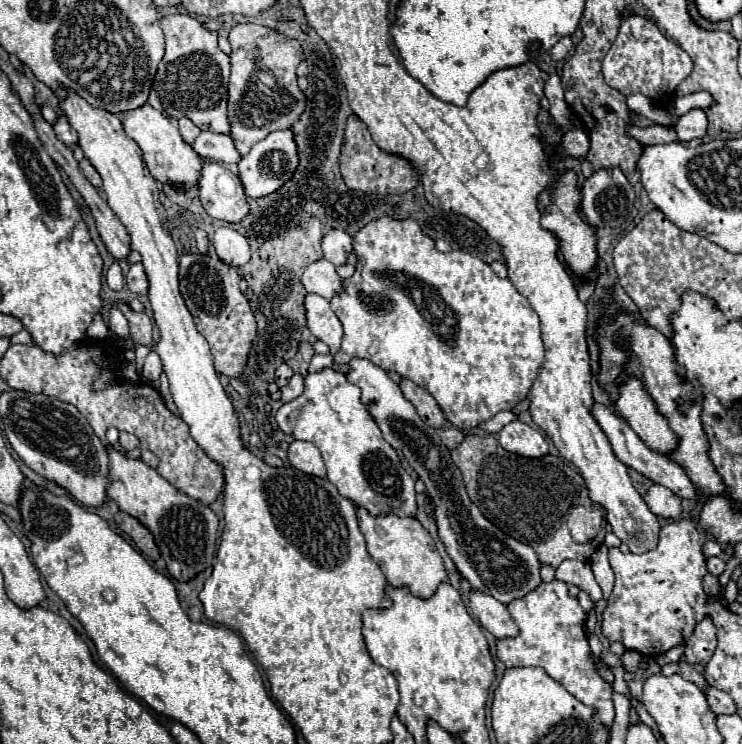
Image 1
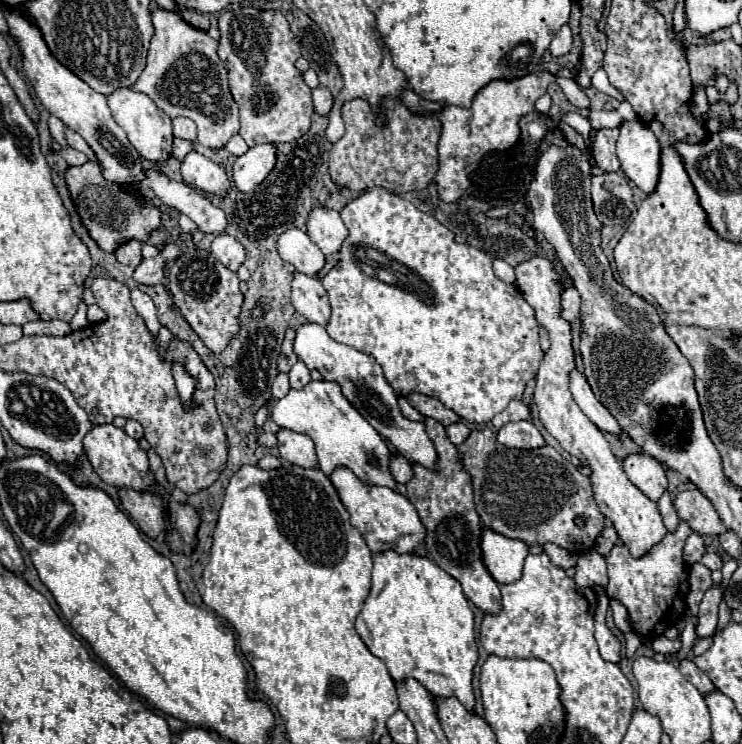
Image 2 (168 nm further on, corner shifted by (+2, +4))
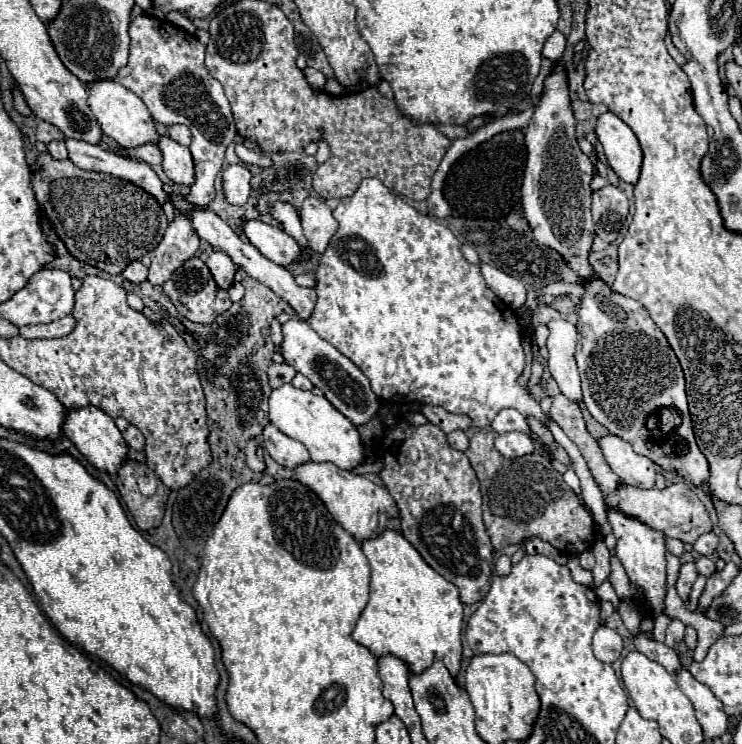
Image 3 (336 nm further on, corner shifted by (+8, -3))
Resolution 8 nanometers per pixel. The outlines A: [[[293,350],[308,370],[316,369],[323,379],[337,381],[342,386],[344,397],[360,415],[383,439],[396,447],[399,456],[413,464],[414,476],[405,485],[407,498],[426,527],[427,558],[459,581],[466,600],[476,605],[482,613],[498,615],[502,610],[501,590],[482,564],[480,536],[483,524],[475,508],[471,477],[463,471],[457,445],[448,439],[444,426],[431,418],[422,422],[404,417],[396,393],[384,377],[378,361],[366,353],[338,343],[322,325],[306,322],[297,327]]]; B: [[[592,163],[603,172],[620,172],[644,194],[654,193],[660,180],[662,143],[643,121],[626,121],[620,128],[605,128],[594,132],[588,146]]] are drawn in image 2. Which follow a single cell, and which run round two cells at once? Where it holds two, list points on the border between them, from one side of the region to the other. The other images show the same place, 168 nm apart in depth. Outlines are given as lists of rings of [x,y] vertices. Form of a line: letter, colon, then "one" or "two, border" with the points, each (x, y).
A: two, border (424, 422), (427, 435), (437, 454), (435, 466), (431, 469), (421, 464), (413, 464)
B: two, border (619, 128), (615, 152), (619, 160), (620, 171)

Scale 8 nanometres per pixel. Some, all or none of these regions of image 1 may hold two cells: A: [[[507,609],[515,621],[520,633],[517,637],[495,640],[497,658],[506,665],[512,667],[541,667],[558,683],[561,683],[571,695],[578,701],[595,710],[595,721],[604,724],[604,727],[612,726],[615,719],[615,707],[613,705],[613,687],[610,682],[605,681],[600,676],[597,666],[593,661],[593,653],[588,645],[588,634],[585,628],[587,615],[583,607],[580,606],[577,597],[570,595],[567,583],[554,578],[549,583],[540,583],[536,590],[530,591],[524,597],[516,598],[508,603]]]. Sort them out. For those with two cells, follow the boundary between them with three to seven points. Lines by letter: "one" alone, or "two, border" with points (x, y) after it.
A: one

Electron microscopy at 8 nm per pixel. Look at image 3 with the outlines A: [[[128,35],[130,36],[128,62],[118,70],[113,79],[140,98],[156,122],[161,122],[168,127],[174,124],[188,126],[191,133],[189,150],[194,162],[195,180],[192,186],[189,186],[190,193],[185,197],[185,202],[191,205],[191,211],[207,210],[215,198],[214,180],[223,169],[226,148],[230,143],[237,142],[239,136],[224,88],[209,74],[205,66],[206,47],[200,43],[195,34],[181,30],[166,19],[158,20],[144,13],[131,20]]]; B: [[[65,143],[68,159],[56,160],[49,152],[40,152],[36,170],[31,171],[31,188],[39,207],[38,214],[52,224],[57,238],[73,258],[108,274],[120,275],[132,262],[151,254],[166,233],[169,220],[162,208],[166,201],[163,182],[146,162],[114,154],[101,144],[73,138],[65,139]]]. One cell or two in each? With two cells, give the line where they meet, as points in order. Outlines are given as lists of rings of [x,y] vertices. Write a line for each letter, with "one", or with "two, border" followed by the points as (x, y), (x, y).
A: one
B: two, border (68, 159), (83, 169), (103, 171), (126, 178), (145, 189), (161, 205)

